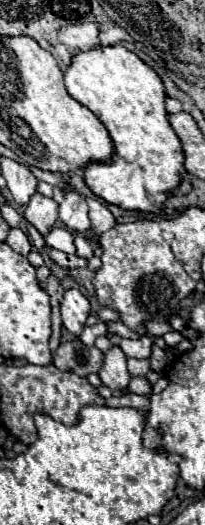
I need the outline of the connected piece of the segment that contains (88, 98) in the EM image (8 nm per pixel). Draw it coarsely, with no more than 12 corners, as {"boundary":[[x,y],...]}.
{"boundary":[[123,46],[71,58],[65,88],[107,126],[93,194],[161,212],[183,148],[159,74]]}

